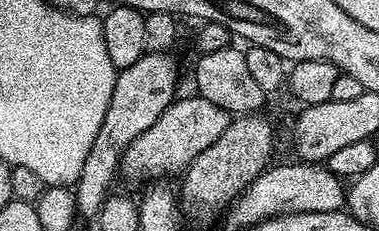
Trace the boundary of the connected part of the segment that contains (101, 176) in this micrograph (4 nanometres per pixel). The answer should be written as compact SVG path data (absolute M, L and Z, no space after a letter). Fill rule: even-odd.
M148 52L131 64L129 68L118 71L115 75L113 96L109 100L109 112L105 112L105 120L101 120L101 129L97 131L97 140L93 140L93 148L89 148L89 156L85 156L85 168L81 168L79 181L75 183L75 208L80 215L98 215L105 204L107 195L112 193L115 174L120 173L123 164L123 153L152 126L176 101L175 85L179 82L179 66L171 59L170 53L156 54Z

